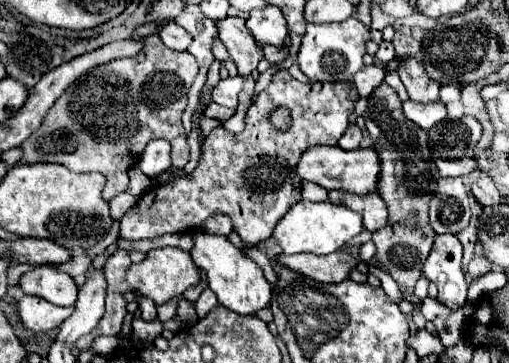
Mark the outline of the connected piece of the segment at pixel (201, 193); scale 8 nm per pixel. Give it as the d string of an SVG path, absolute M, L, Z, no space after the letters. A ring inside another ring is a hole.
M285 69L277 71L273 75L271 83L267 85L267 89L263 89L259 93L257 103L247 109L245 129L241 133L231 133L223 127L213 129L205 137L201 159L199 159L195 171L187 177L177 177L173 181L173 185L165 183L165 185L159 185L157 191L151 189L149 193L145 193L139 199L137 207L123 215L121 237L135 241L135 239L155 239L155 237L167 235L167 233L187 233L187 231L195 229L197 225L201 225L207 217L223 213L223 215L231 217L233 231L239 233L243 243L259 245L261 241L271 237L277 221L285 215L285 211L301 201L301 177L297 173L297 163L299 163L299 157L303 155L303 151L307 151L309 147L315 147L315 145L337 145L337 141L343 137L343 133L349 125L349 115L353 113L357 99L359 99L357 87L353 87L353 83L349 83L349 81L305 85L305 83L299 83L297 79L293 79L289 75L289 71L285 71ZM279 105L285 105L291 109L293 127L287 133L279 133L269 123L269 113Z

